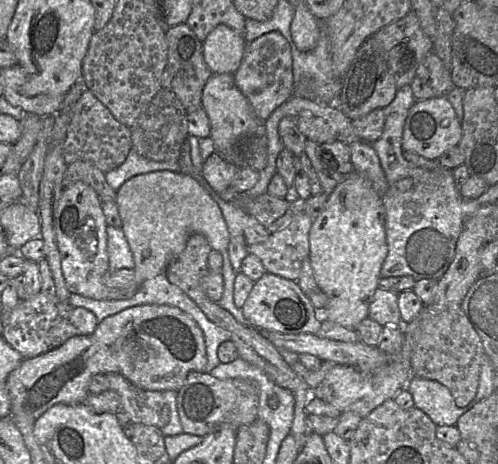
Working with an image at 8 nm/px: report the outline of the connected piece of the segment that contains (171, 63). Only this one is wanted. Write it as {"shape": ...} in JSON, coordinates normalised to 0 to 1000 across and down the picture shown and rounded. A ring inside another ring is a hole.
{"shape":[[[373,50],[335,58],[331,78],[337,123],[333,149],[325,162],[325,188],[343,194],[363,218],[376,244],[384,244],[404,228],[410,185],[430,157],[412,134],[408,91]]]}

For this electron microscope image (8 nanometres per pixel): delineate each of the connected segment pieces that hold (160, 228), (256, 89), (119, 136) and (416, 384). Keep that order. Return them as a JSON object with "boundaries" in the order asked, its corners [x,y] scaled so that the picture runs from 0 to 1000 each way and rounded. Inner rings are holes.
{"boundaries":[[[[337,366],[297,371],[255,388],[233,414],[233,440],[247,496],[271,573],[267,578],[275,612],[329,591],[335,573],[369,539],[378,513],[392,502],[412,509],[422,532],[444,552],[456,545],[460,500],[446,457],[422,418],[384,379]]],[[[540,69],[496,91],[482,144],[468,159],[476,188],[498,213],[512,248],[530,263],[590,203],[584,99],[560,69]]],[[[171,194],[147,233],[124,315],[124,336],[133,353],[175,347],[215,373],[239,360],[263,323],[261,276],[233,259],[219,235],[183,196]]],[[[825,813],[815,832],[831,875],[849,886],[876,916],[914,916],[922,897],[946,881],[956,866],[920,877],[904,841],[871,819]]]]}

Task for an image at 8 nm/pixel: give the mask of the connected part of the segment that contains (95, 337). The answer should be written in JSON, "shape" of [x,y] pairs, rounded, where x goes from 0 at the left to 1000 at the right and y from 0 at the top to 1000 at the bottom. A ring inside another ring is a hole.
{"shape":[[[291,655],[259,662],[211,685],[181,722],[151,724],[124,746],[94,761],[46,774],[12,821],[22,864],[22,890],[54,892],[76,905],[114,871],[165,869],[181,849],[179,830],[195,806],[237,804],[271,832],[299,843],[357,843],[388,804],[406,804],[416,784],[414,746],[406,711],[359,664]]]}

